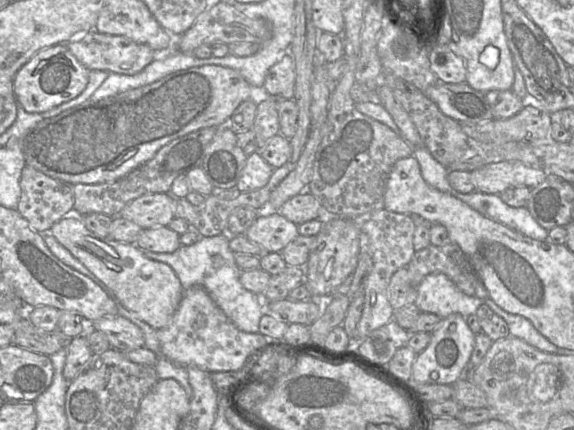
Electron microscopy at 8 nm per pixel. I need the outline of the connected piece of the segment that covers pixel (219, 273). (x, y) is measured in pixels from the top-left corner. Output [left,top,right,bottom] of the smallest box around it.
[143,233,266,333]

